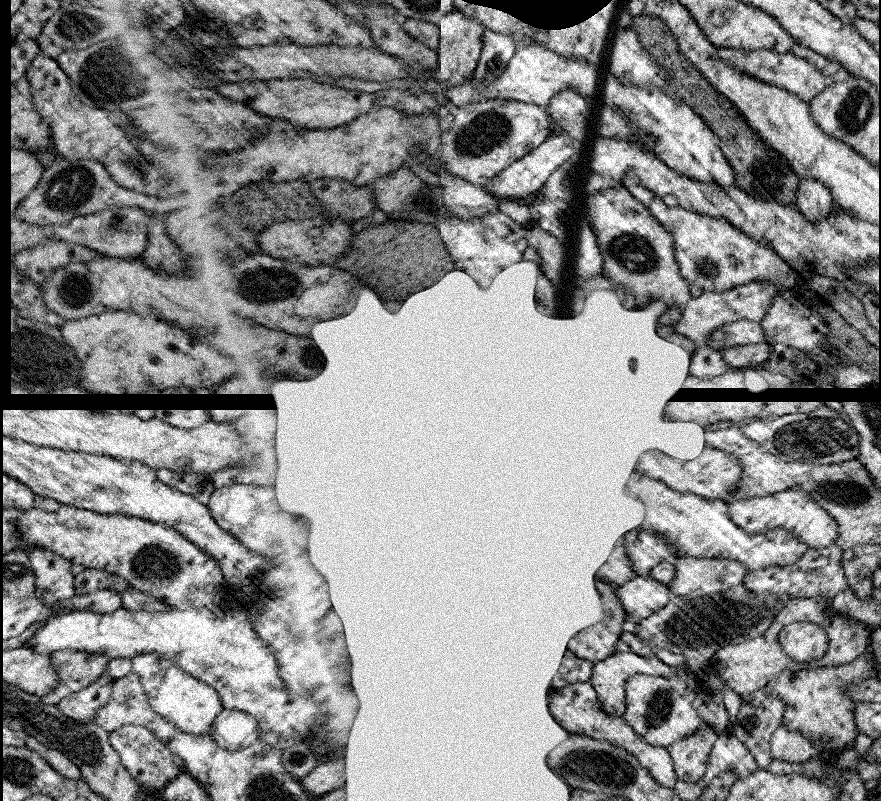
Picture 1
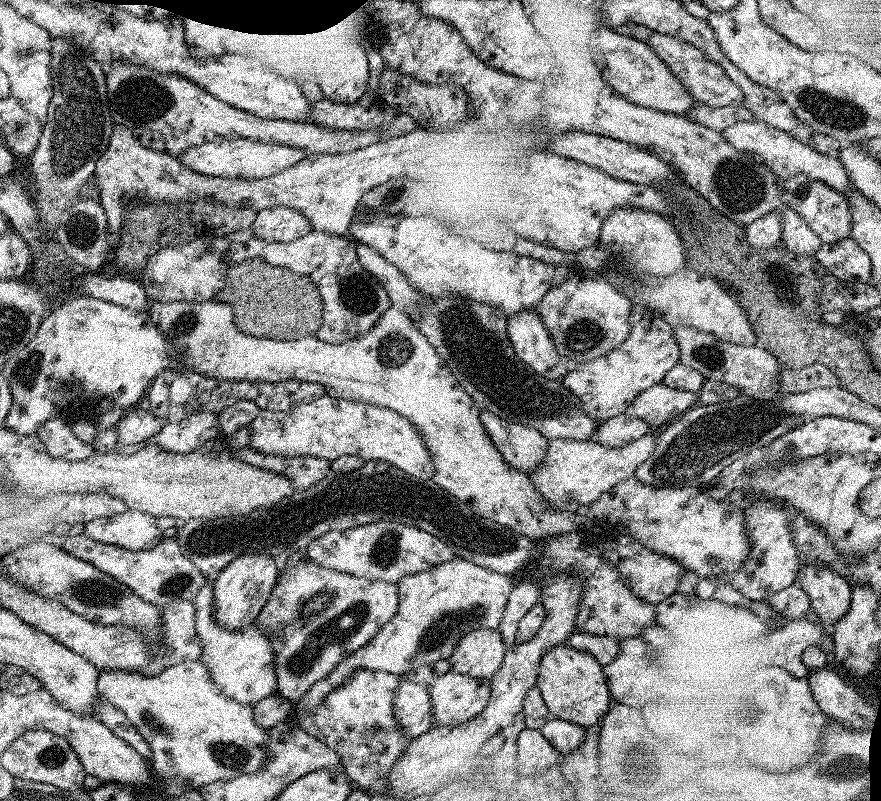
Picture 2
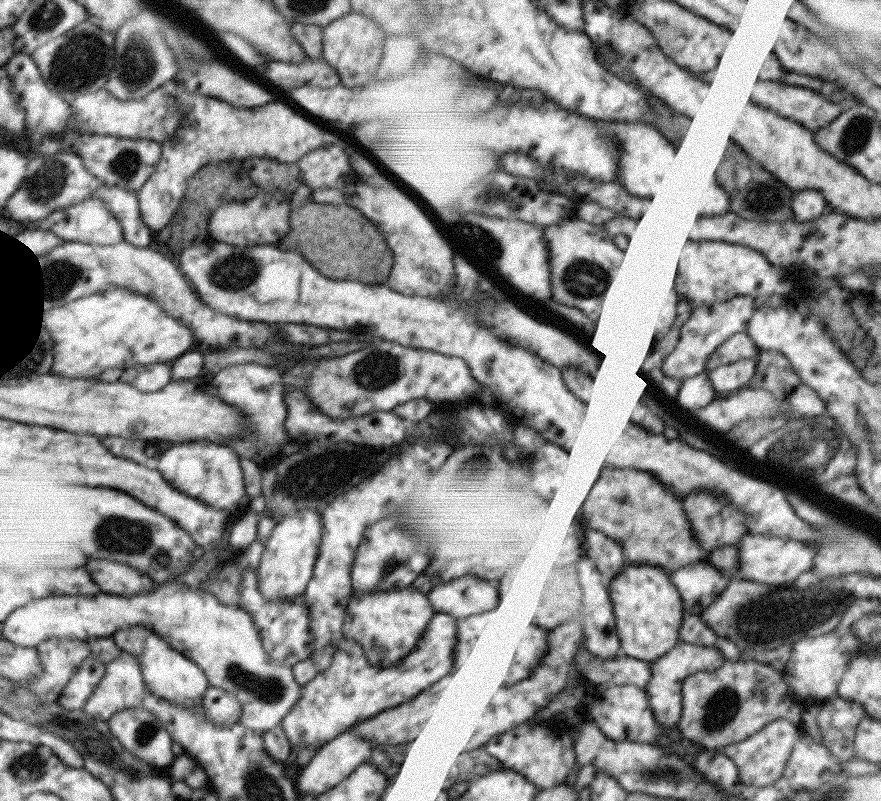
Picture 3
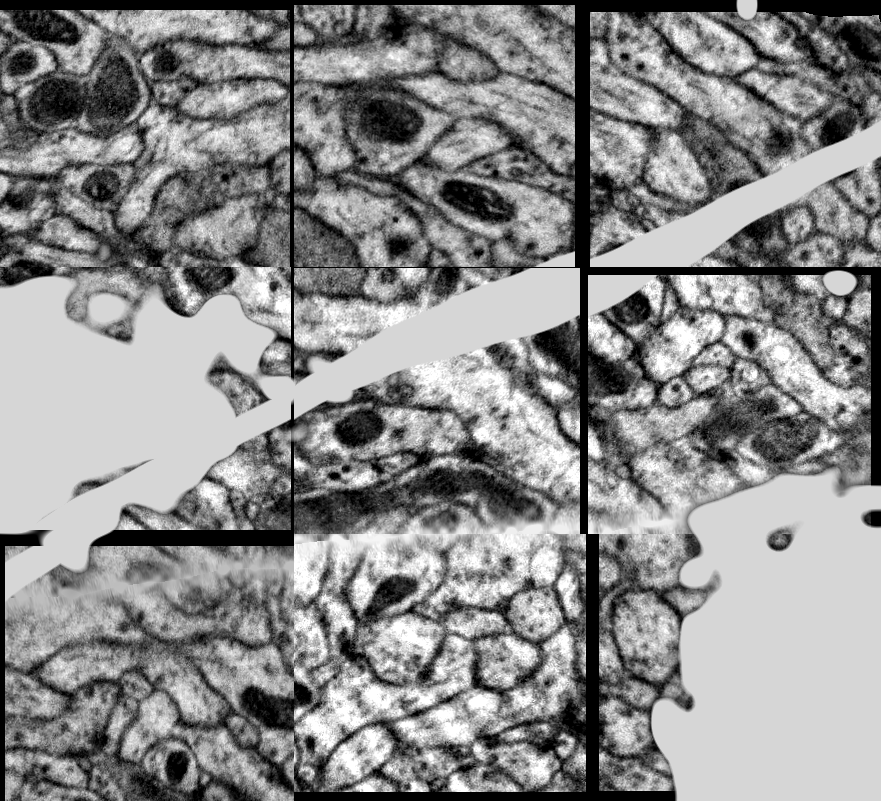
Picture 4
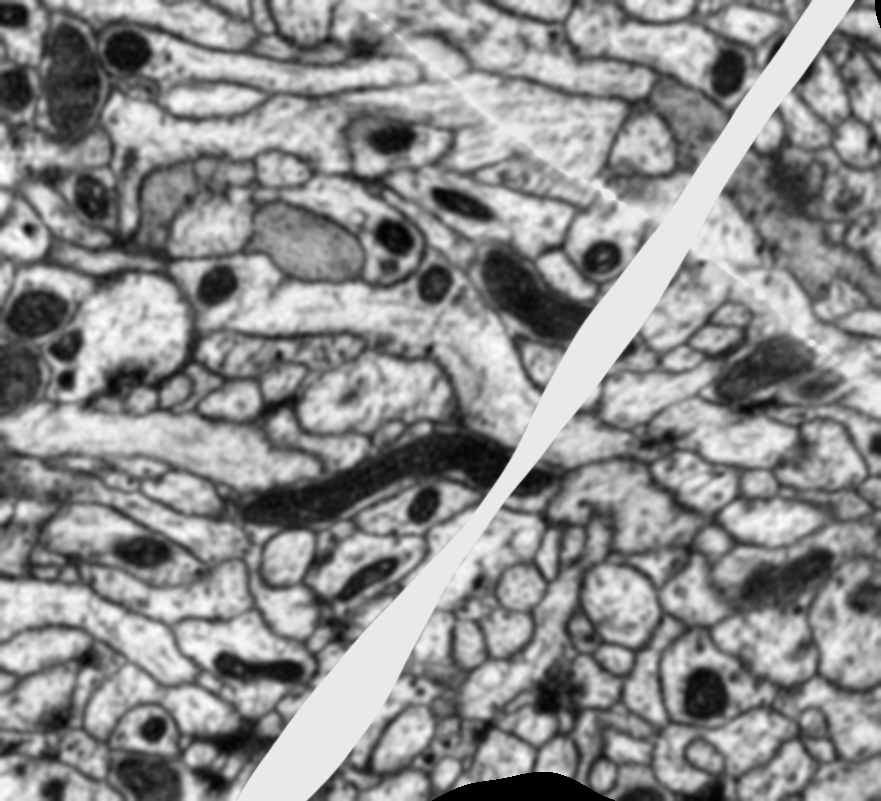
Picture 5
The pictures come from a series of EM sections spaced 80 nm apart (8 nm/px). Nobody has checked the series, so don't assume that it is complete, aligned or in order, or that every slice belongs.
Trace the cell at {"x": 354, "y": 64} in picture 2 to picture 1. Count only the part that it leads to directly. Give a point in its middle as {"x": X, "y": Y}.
{"x": 455, "y": 44}

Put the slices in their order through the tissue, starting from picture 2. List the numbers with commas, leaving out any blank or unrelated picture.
2, 5, 4, 3, 1

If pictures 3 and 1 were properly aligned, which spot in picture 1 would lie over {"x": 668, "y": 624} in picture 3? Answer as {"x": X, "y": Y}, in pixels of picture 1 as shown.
{"x": 614, "y": 633}

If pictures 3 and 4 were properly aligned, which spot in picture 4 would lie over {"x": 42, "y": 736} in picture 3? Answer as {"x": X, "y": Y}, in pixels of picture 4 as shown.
{"x": 87, "y": 779}

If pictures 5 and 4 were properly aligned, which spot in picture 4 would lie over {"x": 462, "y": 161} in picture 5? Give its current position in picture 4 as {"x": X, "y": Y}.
{"x": 466, "y": 149}

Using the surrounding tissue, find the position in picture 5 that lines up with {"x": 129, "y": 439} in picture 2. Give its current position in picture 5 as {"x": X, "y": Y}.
{"x": 175, "y": 401}

